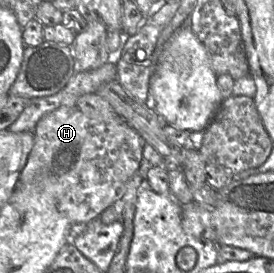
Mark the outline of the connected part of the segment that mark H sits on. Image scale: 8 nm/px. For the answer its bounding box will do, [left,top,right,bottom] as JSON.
[18,106,145,226]

